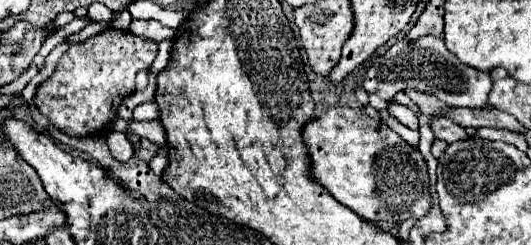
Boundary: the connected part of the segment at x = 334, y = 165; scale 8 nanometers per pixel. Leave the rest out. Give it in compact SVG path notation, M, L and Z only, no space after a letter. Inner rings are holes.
M327 108L321 118L303 128L311 156L311 174L337 202L363 220L423 218L431 208L427 164L421 152L411 150L391 128L353 108Z

